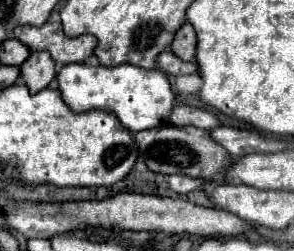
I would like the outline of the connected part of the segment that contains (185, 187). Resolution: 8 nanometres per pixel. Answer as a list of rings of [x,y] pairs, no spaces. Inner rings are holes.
[[[167,176],[169,188],[177,194],[189,194],[193,190],[201,190],[207,186],[207,180],[203,178],[189,178],[189,176]]]

